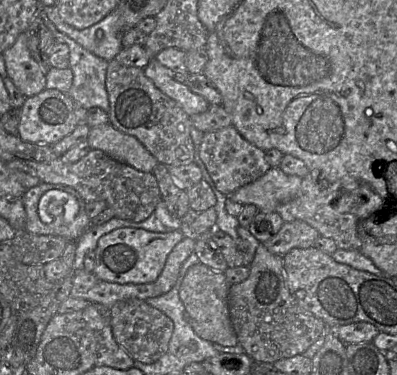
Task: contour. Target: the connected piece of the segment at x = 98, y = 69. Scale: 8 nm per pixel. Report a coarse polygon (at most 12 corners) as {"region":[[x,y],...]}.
{"region":[[42,20],[69,48],[73,81],[67,95],[85,109],[107,112],[108,61]]}

